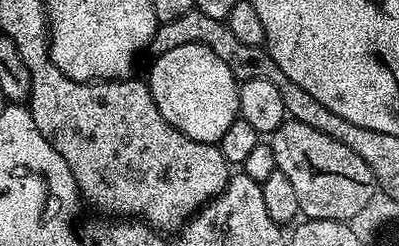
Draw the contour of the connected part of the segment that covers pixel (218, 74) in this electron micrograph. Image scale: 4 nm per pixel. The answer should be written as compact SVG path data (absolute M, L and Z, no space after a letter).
M180 44L180 48L168 48L168 52L157 55L153 61L148 85L160 116L197 142L216 144L221 140L224 131L238 119L240 82L232 68L204 44Z

